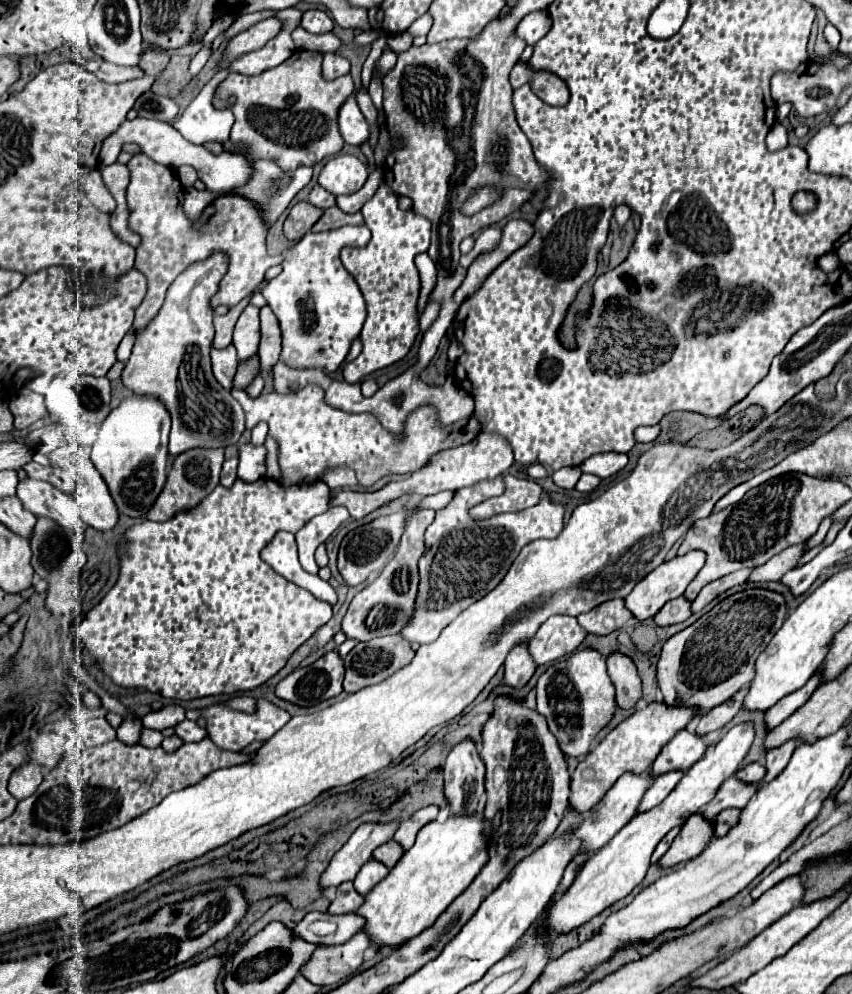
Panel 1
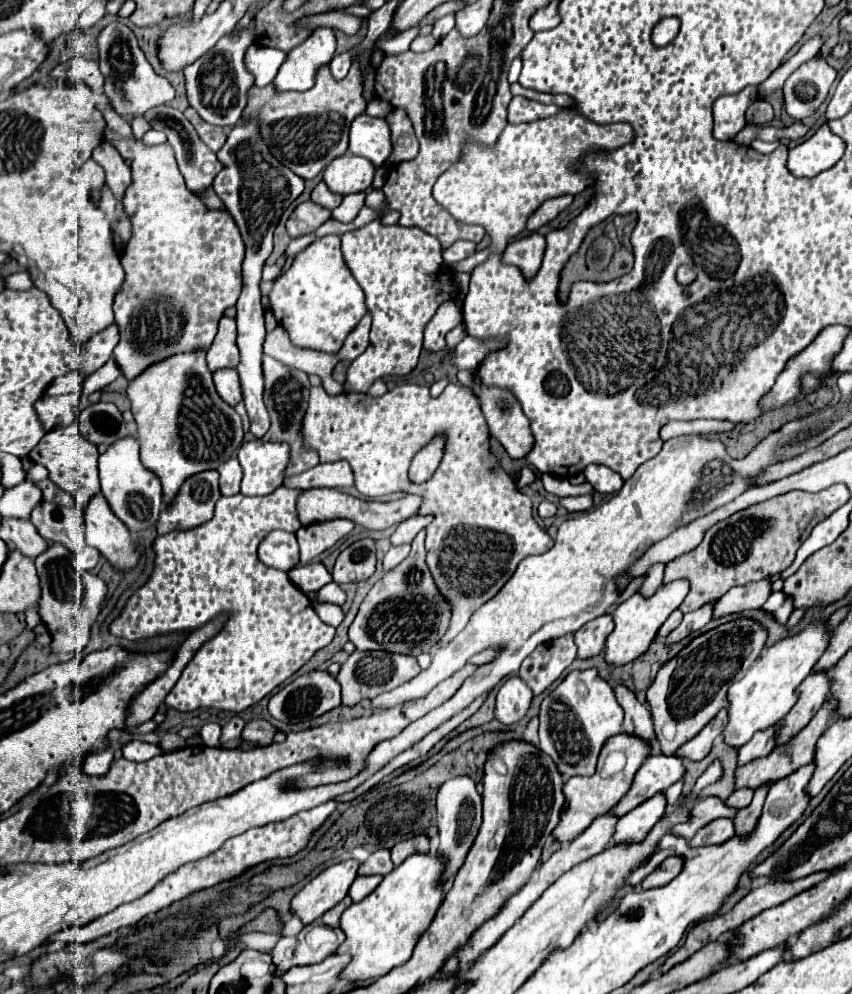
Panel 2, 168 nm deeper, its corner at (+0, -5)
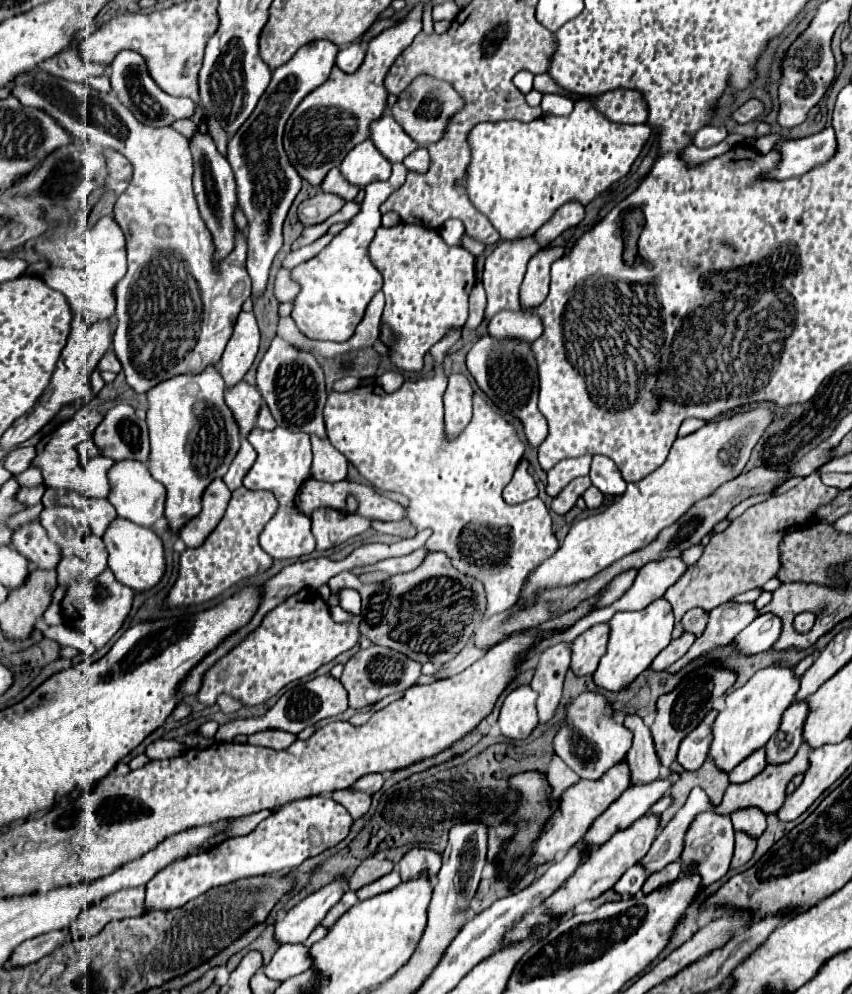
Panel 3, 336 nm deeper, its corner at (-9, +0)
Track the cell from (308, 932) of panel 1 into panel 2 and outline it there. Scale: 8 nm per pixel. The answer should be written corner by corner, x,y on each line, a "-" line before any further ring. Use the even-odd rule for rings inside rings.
311,923
293,937
281,937
271,951
275,977
283,977
283,973
287,973
291,967
323,961
325,957
333,955
343,941
345,937
339,927
331,929
323,923

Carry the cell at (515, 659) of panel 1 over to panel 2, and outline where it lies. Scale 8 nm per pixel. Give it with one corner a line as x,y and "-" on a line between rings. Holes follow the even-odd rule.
521,677
507,679
497,693
495,719
505,725
513,725
521,721
531,707
531,699
533,699
533,693
527,689

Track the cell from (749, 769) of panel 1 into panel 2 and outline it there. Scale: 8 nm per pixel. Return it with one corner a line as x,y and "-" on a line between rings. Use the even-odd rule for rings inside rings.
737,789
737,791
733,791
729,795
729,799
725,803
727,803
727,807
743,809
743,807
747,807
751,803
751,799
753,799
753,793
749,789

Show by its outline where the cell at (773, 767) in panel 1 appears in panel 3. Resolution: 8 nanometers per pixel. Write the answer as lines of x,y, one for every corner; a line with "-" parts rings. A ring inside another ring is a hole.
736,832
736,848
734,848
734,858
732,858
732,868
746,864
756,850
756,838
748,836
746,832

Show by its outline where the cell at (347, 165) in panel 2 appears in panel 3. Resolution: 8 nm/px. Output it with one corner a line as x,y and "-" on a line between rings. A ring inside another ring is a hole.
364,140
348,152
340,164
340,172
348,182
364,188
370,182
386,180
390,176
390,166
392,164
376,150
376,146
370,140

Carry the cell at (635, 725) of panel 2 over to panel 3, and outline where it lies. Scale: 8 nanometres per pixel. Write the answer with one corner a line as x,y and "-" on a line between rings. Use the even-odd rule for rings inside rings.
626,714
624,724
634,732
632,748
626,756
632,770
632,784
646,784
656,780
660,776
662,764
660,758
656,756
650,728
644,724
644,720
638,714

